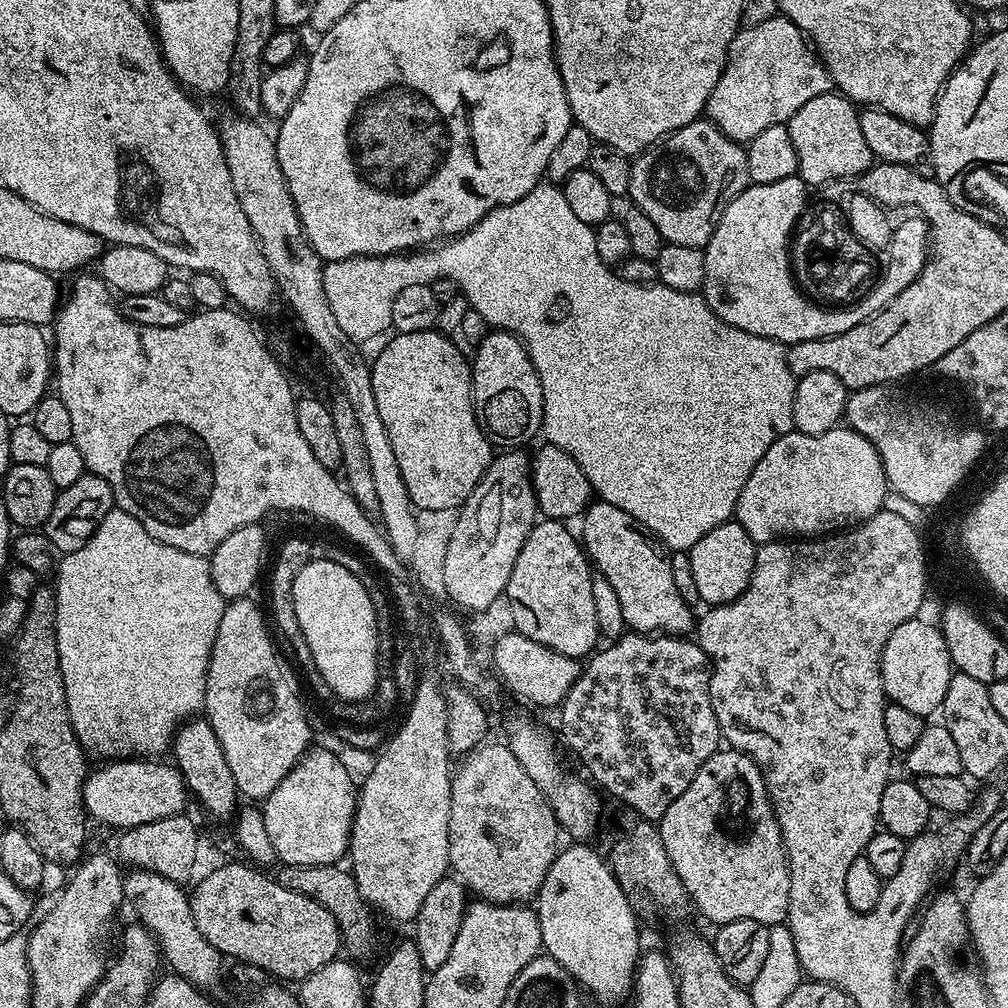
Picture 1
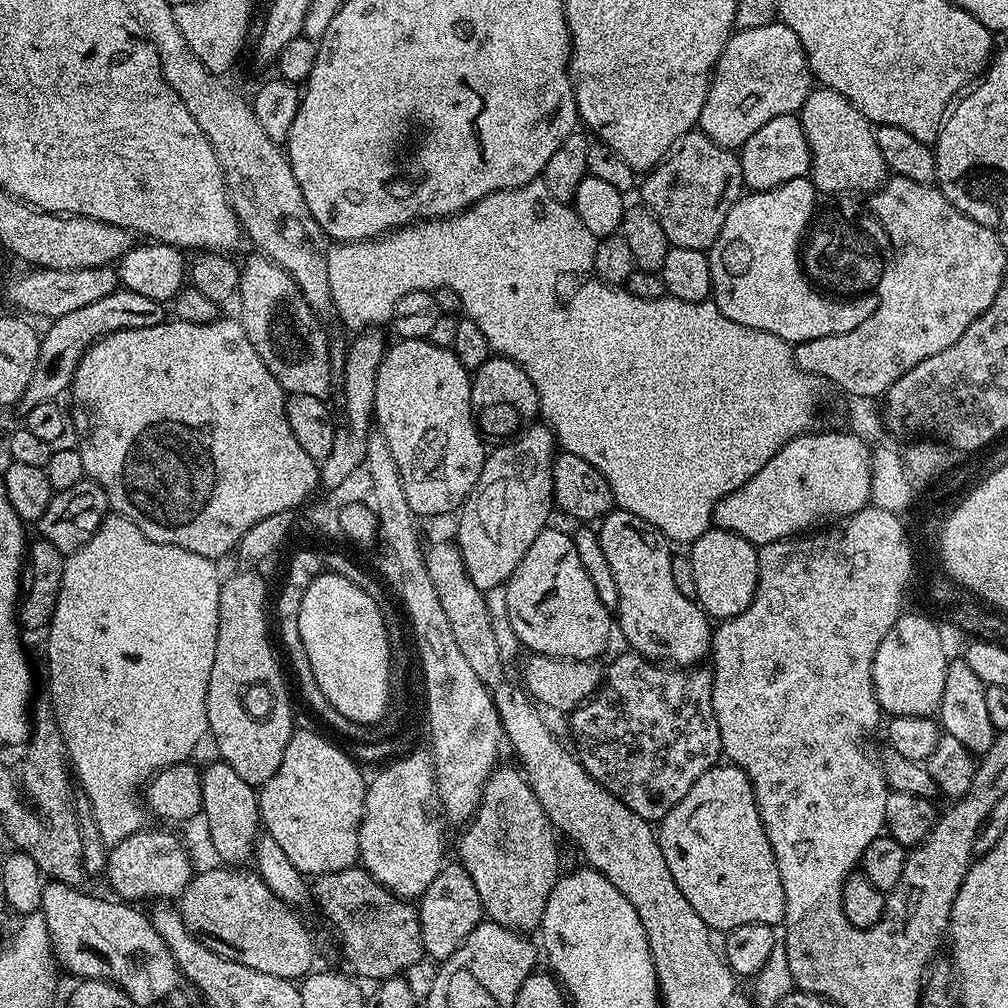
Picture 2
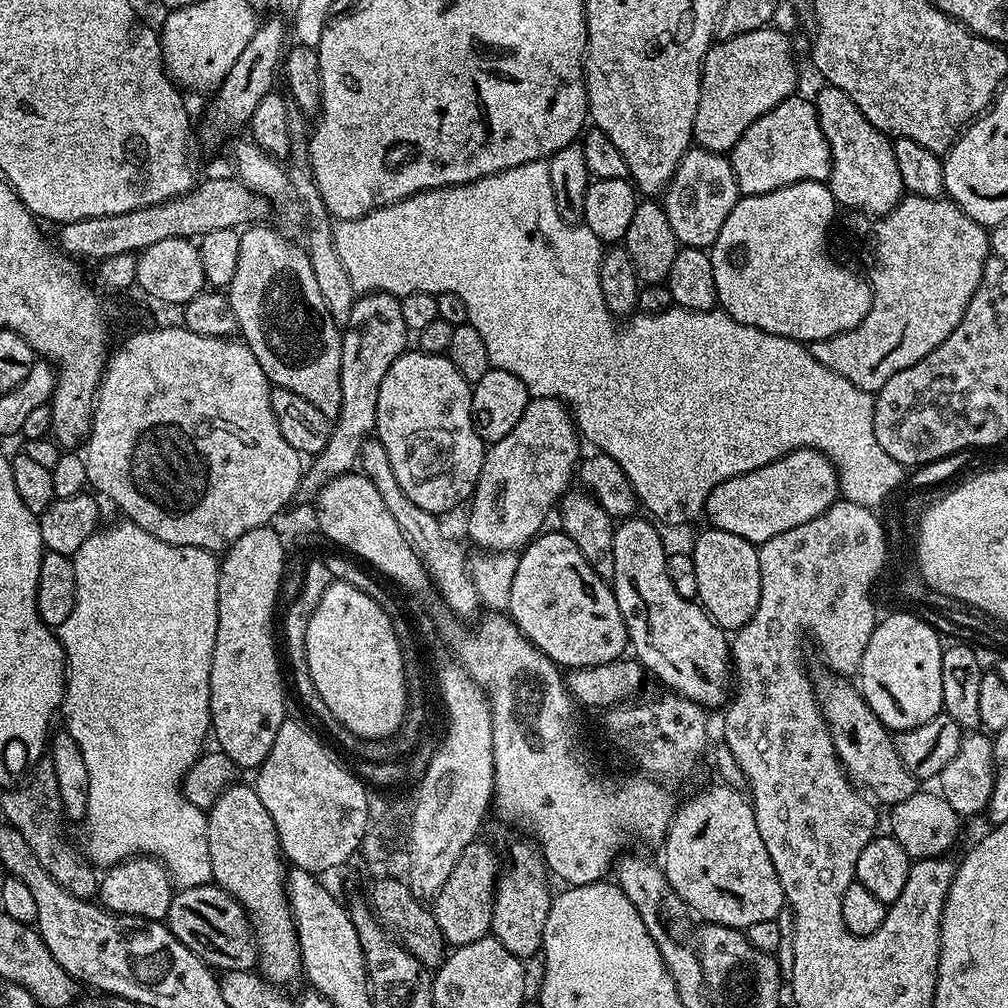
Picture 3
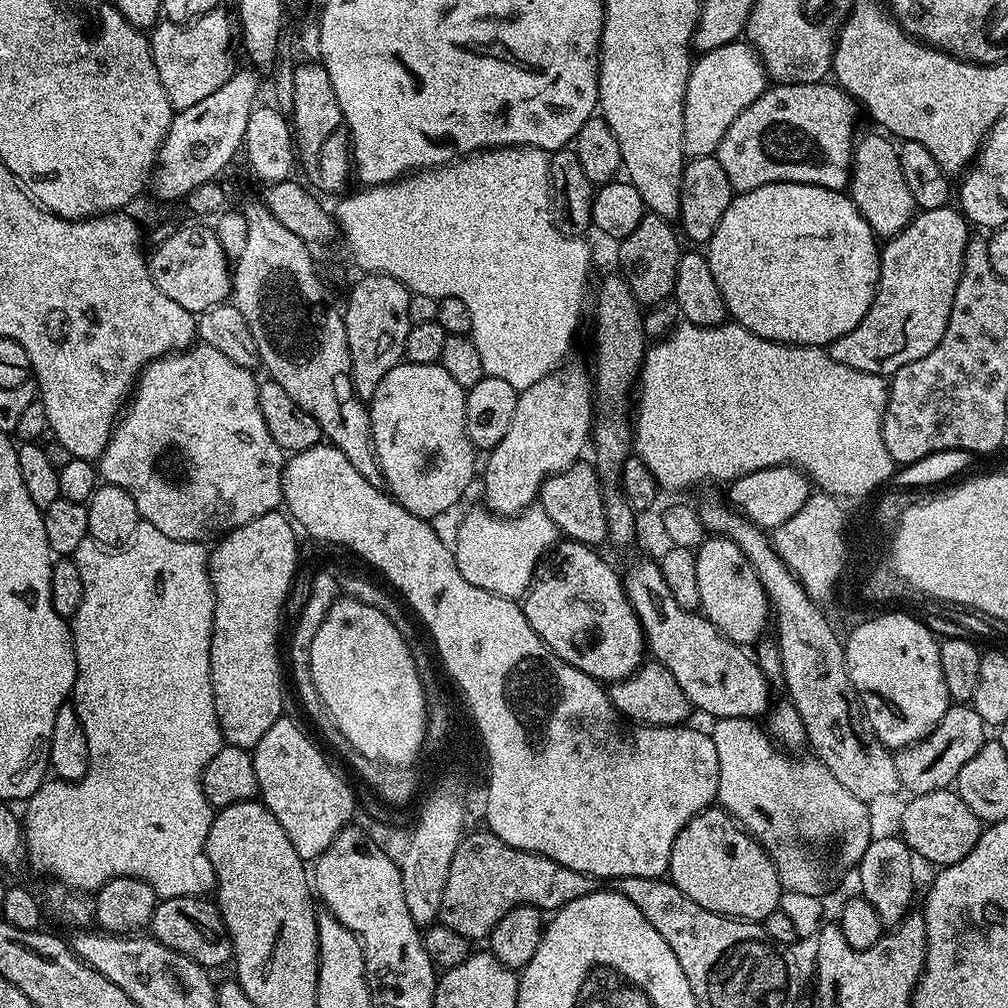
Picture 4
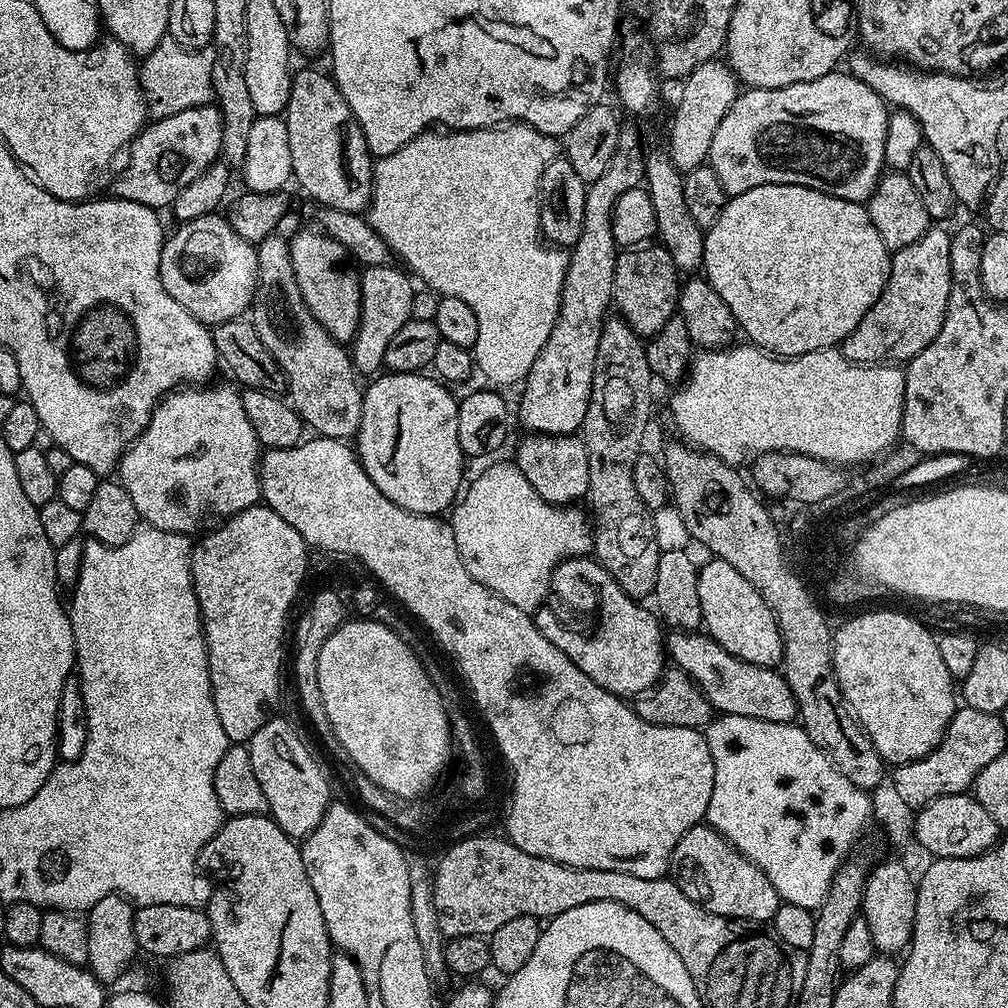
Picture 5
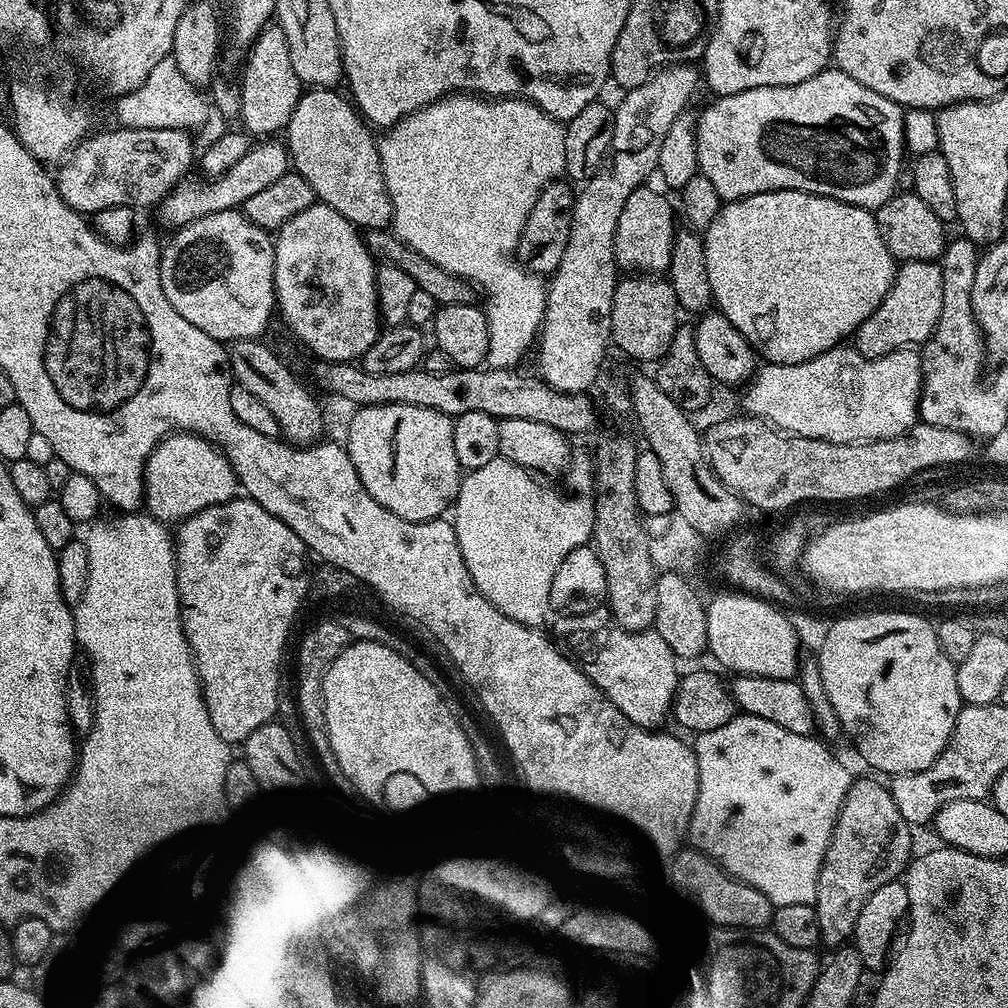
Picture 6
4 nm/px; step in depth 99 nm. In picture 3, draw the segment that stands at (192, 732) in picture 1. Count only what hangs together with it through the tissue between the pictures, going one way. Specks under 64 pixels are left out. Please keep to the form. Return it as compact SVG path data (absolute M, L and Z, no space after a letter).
M237 782L230 785L223 794L207 809L208 841L210 842L210 866L213 881L235 898L252 921L252 930L256 937L258 953L258 972L265 980L277 986L289 986L296 979L301 979L300 942L296 933L296 922L292 917L292 907L288 901L286 883L286 864L282 859L278 830L274 818L262 806L255 787L251 783Z

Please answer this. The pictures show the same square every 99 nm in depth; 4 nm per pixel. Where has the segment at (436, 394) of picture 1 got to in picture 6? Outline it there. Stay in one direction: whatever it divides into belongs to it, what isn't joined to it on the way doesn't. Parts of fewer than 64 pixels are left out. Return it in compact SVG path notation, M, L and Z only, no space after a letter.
M365 404L357 407L353 412L356 413L353 414L352 421L348 424L346 447L350 454L350 462L354 462L354 470L358 470L358 478L362 478L362 486L366 486L370 498L374 498L374 502L378 502L386 510L398 514L398 518L406 518L410 522L422 522L423 520L435 520L443 517L453 507L462 479L462 469L458 462L458 454L454 454L453 417L426 406L412 406L410 404Z

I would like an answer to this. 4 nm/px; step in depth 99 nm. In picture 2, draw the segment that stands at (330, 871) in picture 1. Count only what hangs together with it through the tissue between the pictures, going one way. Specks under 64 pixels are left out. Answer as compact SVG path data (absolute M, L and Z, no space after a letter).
M363 866L323 872L311 881L310 892L328 915L333 930L340 935L344 956L357 977L365 976L371 982L390 980L425 959L417 905L382 887Z

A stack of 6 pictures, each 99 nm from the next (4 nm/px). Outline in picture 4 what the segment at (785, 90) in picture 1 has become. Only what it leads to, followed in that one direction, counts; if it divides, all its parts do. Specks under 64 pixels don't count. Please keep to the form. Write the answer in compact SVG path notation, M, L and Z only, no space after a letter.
M747 42L718 46L718 50L703 53L693 63L686 82L686 98L682 114L684 155L715 156L730 122L750 106L769 87L770 77L755 48Z

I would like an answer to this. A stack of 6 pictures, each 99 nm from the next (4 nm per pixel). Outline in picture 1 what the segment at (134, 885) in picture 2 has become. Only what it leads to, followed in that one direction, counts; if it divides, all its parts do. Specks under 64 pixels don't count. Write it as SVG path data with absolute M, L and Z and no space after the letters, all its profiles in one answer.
M187 815L158 818L158 822L146 822L133 828L125 828L119 833L120 841L117 842L115 851L125 865L133 869L141 868L154 874L162 874L162 878L170 878L175 884L183 885L184 880L193 879L192 871L196 868L196 828L187 820Z

